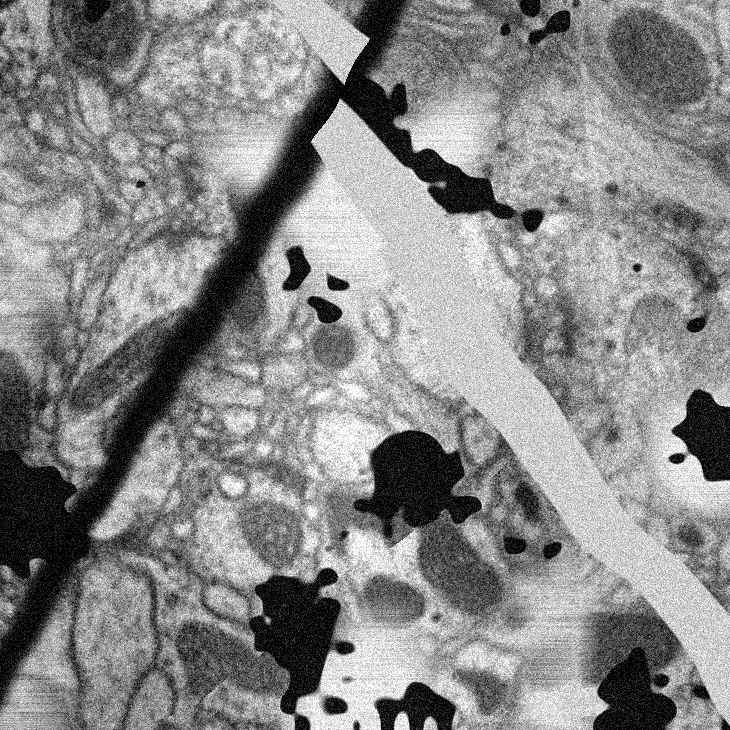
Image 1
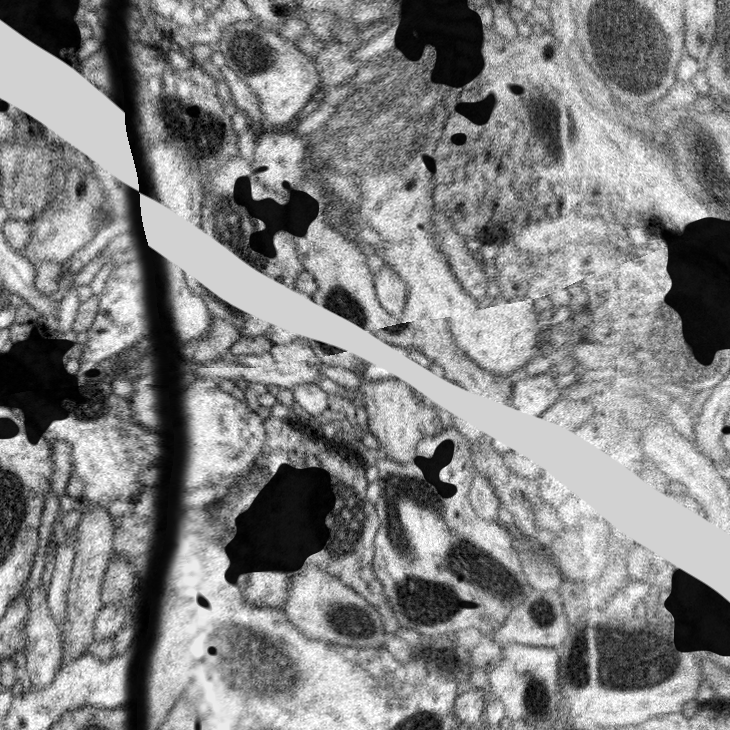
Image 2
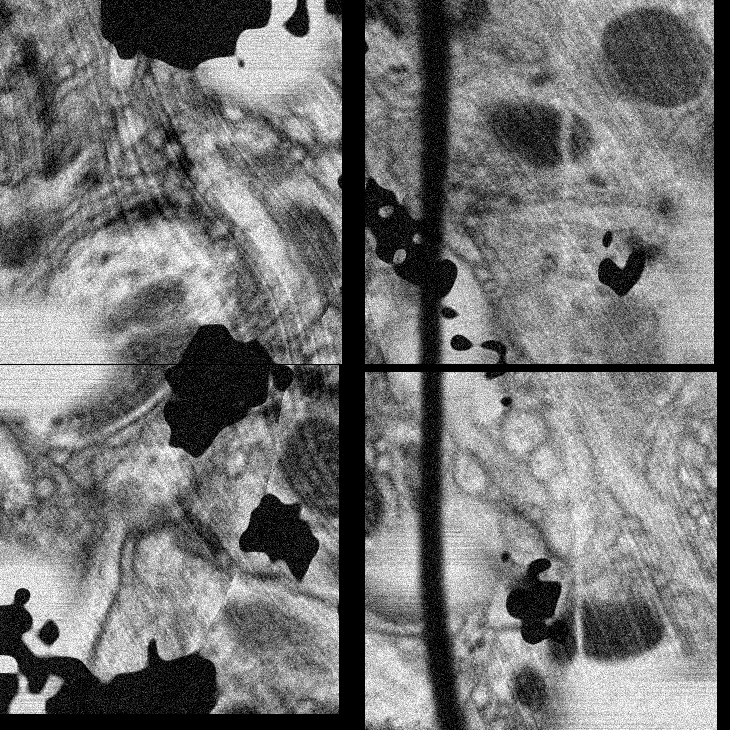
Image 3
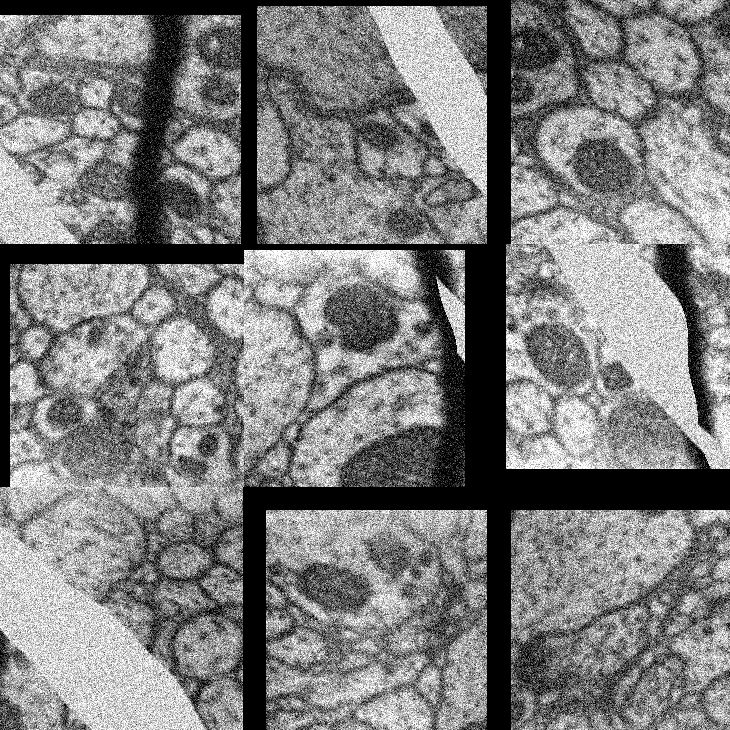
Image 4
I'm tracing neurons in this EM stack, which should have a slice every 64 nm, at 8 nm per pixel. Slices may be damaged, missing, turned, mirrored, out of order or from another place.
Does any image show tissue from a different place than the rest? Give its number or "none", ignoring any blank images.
4

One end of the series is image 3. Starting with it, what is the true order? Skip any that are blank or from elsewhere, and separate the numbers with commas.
3, 2, 1

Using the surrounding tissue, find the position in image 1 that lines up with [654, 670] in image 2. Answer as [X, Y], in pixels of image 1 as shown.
[653, 656]

